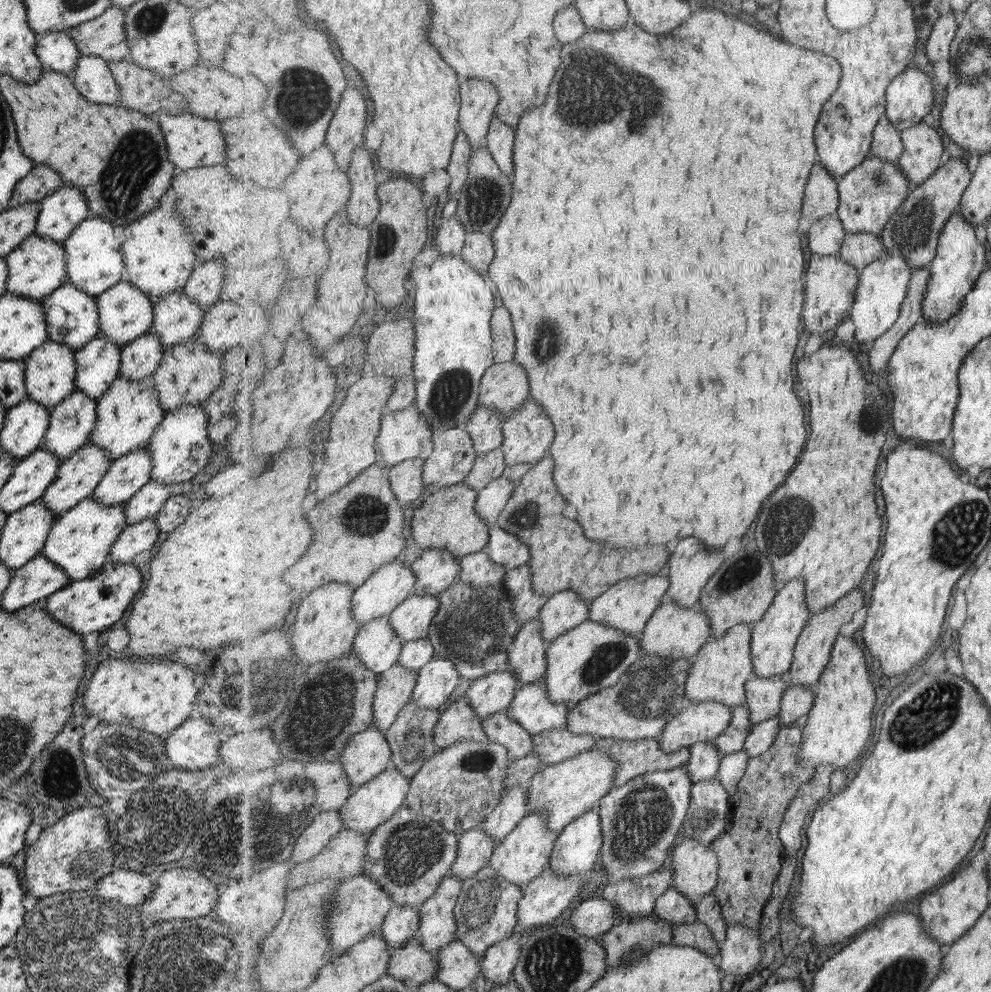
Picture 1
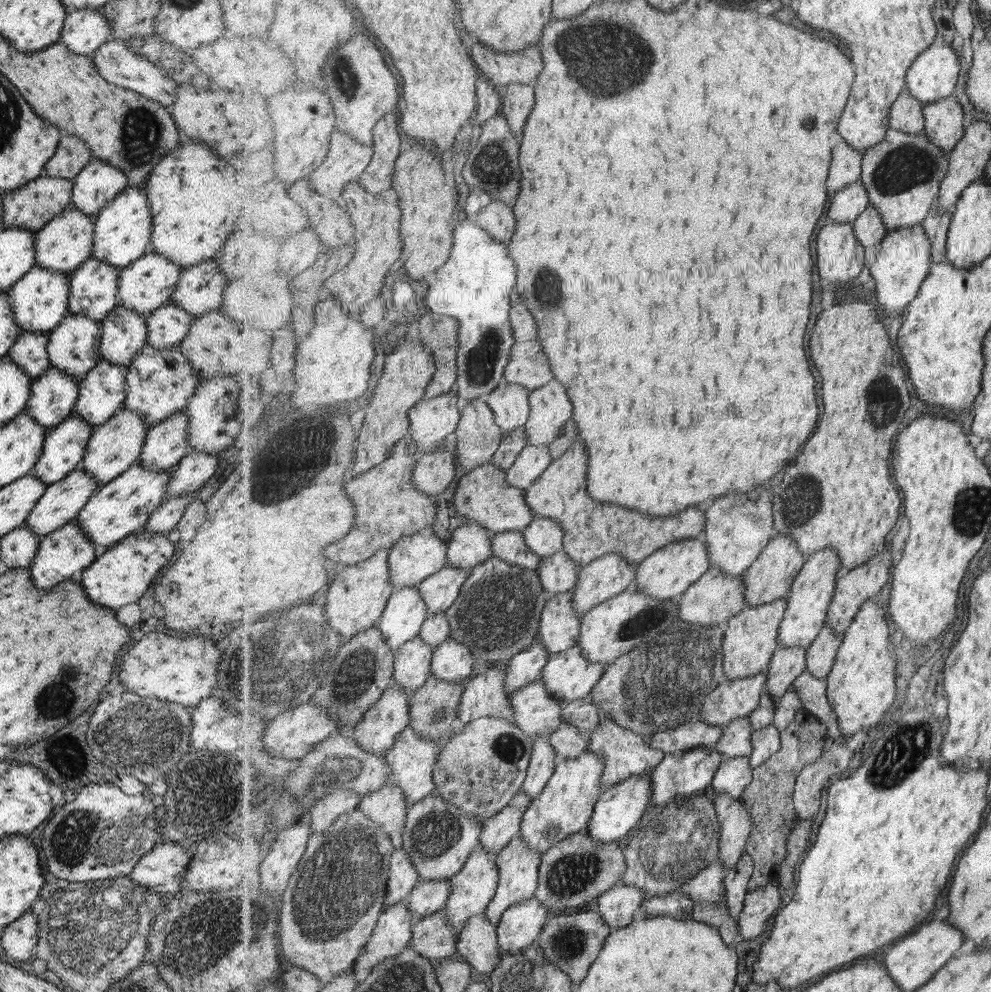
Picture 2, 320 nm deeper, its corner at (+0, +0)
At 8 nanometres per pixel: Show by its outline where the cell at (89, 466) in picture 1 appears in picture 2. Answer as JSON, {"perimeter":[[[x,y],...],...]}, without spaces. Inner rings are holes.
{"perimeter":[[[119,408],[104,423],[92,429],[79,468],[92,476],[99,486],[104,485],[137,462],[147,431],[146,422],[136,412]]]}

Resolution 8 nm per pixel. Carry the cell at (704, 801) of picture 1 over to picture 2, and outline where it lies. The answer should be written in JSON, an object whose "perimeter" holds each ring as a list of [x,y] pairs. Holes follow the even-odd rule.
{"perimeter":[[[749,757],[725,759],[711,784],[710,792],[716,797],[729,794],[739,799],[745,788],[753,782],[755,768],[749,762]]]}

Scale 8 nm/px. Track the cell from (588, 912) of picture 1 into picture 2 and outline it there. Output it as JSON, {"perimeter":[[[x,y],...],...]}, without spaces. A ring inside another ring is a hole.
{"perimeter":[[[618,884],[604,892],[593,906],[602,914],[611,930],[629,926],[638,918],[641,905],[648,897],[645,889]]]}

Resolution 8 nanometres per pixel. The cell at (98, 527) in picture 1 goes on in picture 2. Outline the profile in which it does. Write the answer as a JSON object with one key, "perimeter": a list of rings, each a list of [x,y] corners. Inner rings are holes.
{"perimeter":[[[137,462],[133,463],[113,480],[99,486],[74,516],[73,521],[77,521],[83,534],[99,551],[109,548],[125,536],[140,530],[153,510],[162,503],[168,488],[168,471],[150,471]]]}

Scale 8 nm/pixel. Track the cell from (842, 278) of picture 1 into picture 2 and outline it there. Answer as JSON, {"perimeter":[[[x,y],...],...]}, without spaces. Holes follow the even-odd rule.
{"perimeter":[[[829,222],[820,230],[817,236],[818,270],[822,283],[835,283],[839,288],[852,285],[852,280],[857,278],[865,266],[865,248],[859,242],[854,230],[854,223]]]}

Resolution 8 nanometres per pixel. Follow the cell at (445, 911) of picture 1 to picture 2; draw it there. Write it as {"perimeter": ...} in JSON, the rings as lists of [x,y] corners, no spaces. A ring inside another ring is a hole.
{"perimeter":[[[478,848],[469,857],[465,867],[451,877],[452,893],[445,908],[448,919],[458,930],[463,930],[465,923],[477,915],[485,915],[489,904],[496,896],[500,886],[500,868],[497,867],[497,855],[489,854],[487,849]]]}

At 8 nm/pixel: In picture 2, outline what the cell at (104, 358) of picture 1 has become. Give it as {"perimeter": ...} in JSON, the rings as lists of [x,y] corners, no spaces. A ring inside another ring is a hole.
{"perimeter":[[[116,306],[99,323],[98,353],[101,360],[125,368],[145,345],[145,317]]]}

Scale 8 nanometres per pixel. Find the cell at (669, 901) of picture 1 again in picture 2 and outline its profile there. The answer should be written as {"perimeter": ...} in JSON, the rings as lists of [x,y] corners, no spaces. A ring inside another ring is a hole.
{"perimeter":[[[719,861],[684,883],[680,890],[689,895],[695,904],[705,901],[721,902],[726,896],[726,875],[726,867]]]}

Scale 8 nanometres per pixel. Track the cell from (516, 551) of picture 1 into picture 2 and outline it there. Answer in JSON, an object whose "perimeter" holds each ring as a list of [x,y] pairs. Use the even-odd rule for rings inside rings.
{"perimeter":[[[537,517],[523,532],[533,552],[550,557],[564,550],[565,532],[559,521]]]}

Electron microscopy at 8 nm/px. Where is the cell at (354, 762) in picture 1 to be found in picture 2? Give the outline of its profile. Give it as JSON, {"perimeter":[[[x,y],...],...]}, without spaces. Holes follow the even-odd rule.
{"perimeter":[[[393,682],[390,685],[354,730],[353,738],[361,750],[365,750],[367,754],[385,756],[396,745],[411,722],[410,696],[411,693],[402,684]]]}

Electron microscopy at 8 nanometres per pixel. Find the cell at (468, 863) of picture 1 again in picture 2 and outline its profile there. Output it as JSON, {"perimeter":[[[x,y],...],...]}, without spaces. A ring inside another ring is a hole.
{"perimeter":[[[521,791],[500,813],[485,820],[479,848],[495,855],[502,851],[520,834],[523,817],[532,799],[527,792]]]}

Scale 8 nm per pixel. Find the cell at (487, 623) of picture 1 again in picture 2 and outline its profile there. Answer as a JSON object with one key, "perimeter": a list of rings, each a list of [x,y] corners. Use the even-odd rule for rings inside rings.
{"perimeter":[[[493,555],[471,570],[460,597],[446,611],[451,625],[450,636],[464,642],[476,660],[510,661],[537,640],[544,606],[549,599],[539,572],[513,568]]]}

